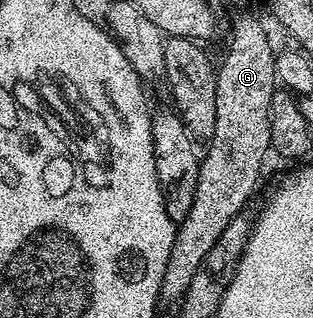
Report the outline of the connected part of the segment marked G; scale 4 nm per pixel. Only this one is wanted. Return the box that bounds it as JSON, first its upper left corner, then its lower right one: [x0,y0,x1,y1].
[164,16,277,301]

